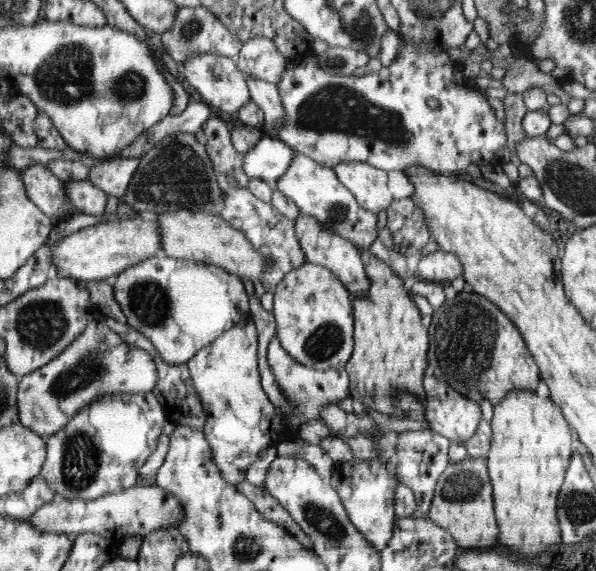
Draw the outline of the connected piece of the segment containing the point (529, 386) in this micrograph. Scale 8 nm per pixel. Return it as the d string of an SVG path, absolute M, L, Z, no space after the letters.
M468 288L462 290L454 299L445 300L439 308L434 309L428 329L431 339L430 372L437 379L448 382L452 390L458 391L466 398L479 405L483 400L487 400L495 407L512 391L530 391L531 393L537 391L540 371L533 362L534 358L530 350L527 350L528 346L525 346L525 339L521 338L514 321L485 296Z

